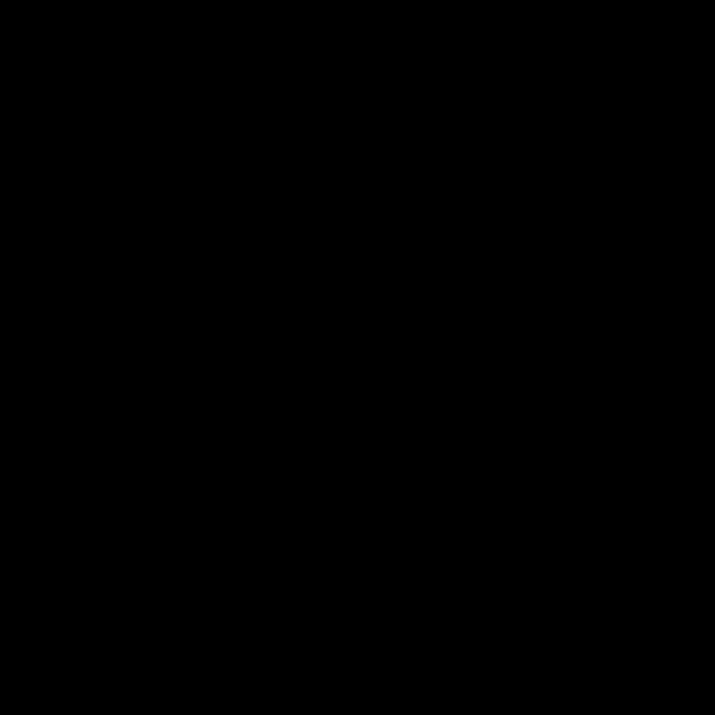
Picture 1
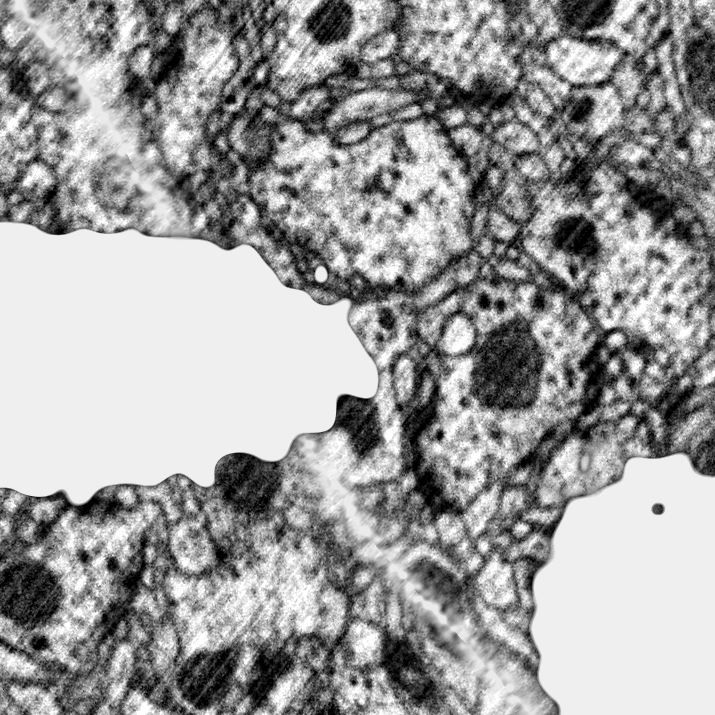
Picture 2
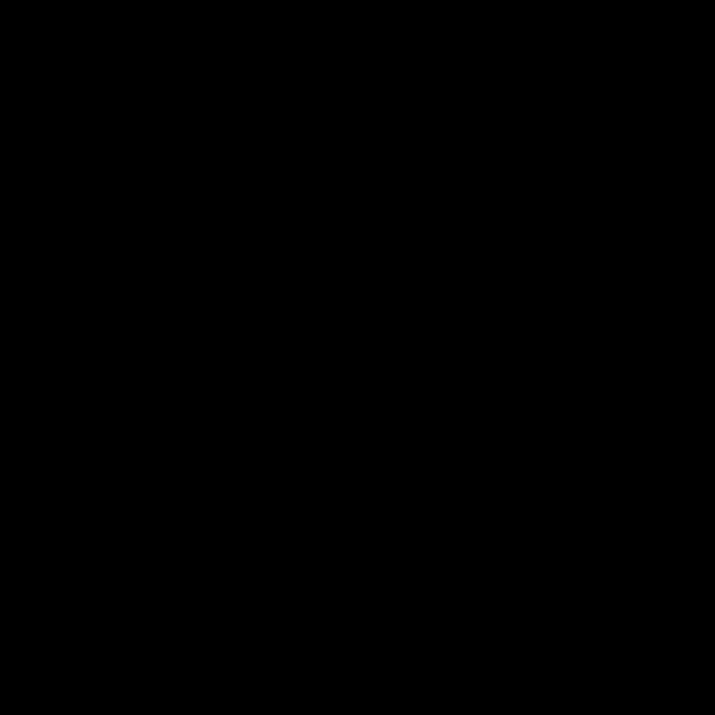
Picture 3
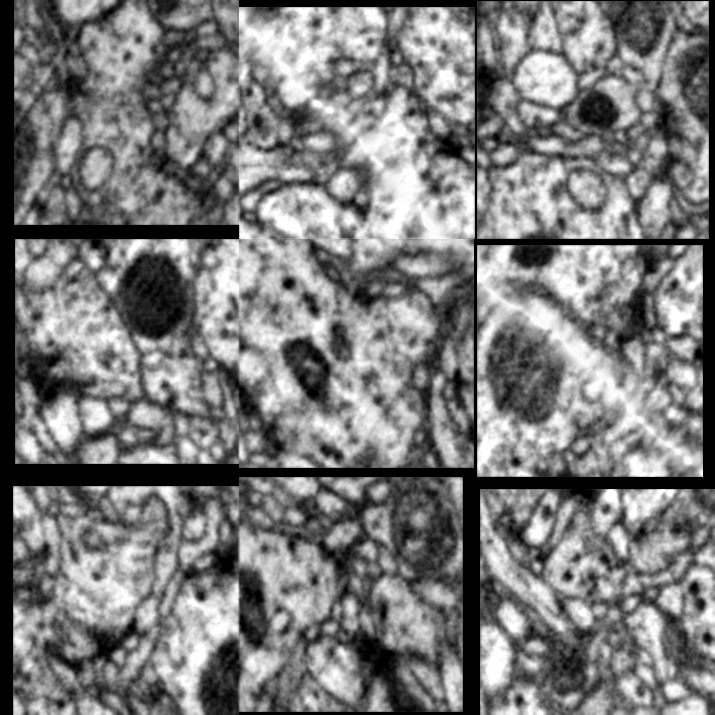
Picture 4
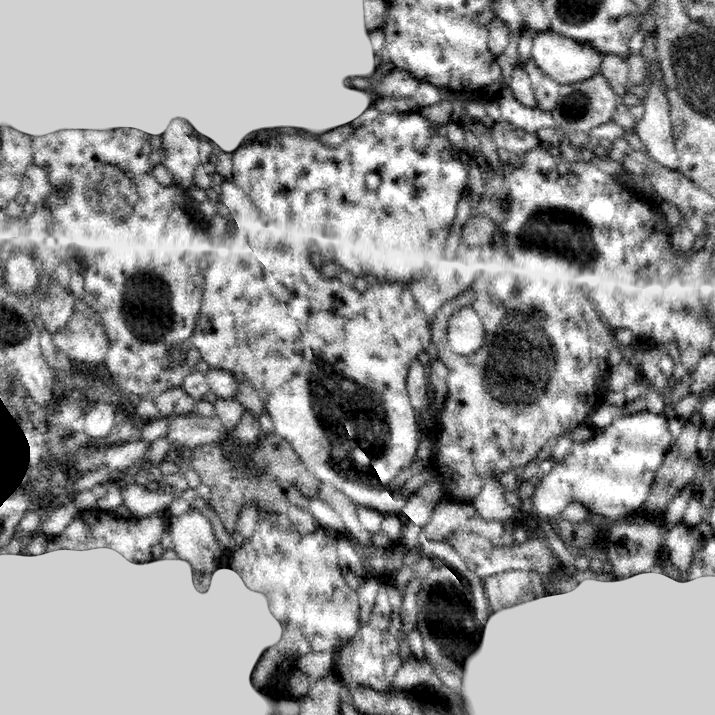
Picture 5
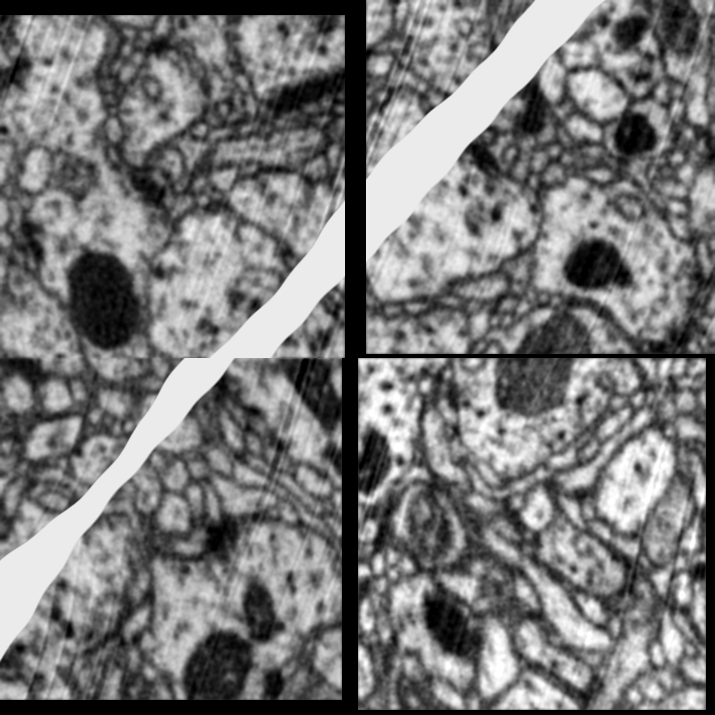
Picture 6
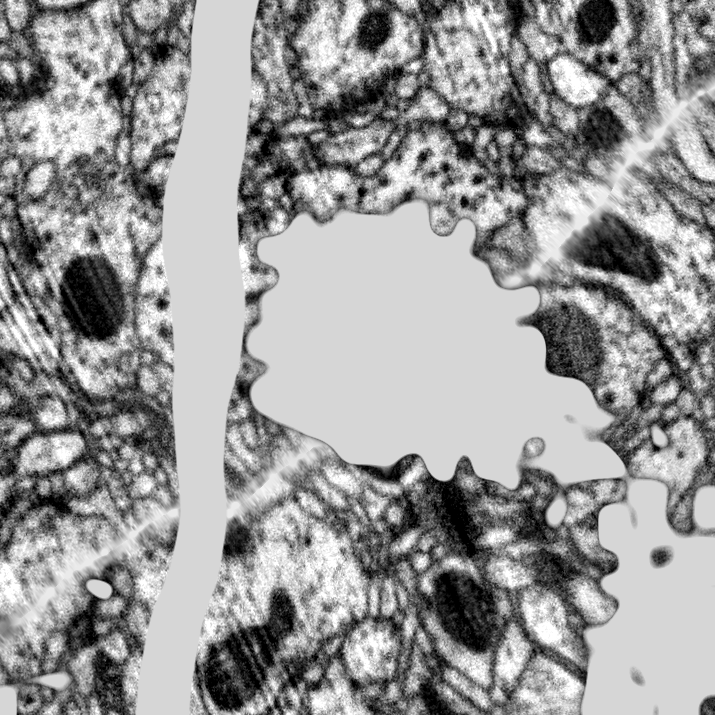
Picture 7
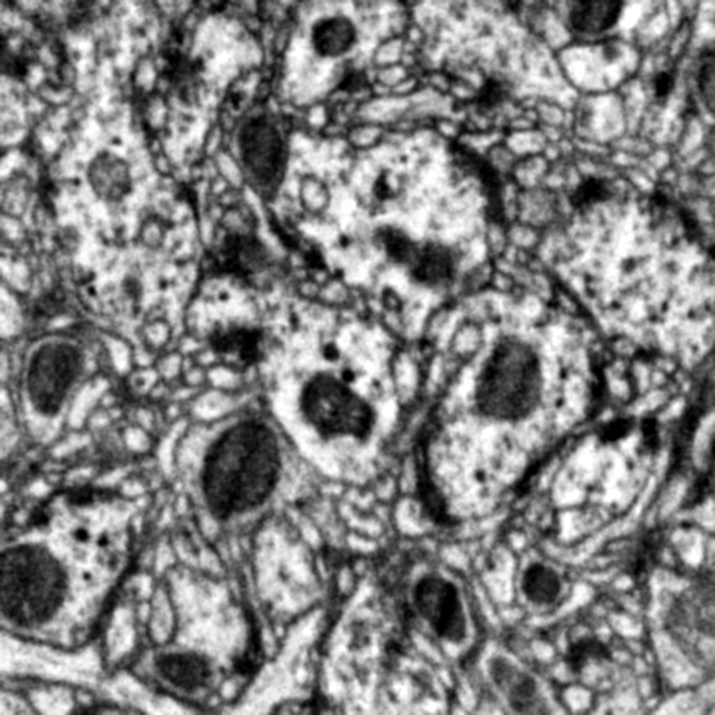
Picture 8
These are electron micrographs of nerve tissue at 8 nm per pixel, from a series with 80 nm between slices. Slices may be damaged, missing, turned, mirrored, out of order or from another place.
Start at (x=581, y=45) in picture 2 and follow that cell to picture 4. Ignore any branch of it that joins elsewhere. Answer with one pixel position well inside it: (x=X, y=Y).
(x=546, y=79)

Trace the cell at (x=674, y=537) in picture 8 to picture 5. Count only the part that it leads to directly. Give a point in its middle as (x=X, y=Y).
(x=679, y=547)

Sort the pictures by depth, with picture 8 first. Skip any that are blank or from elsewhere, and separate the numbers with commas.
8, 2, 5, 7, 6, 4

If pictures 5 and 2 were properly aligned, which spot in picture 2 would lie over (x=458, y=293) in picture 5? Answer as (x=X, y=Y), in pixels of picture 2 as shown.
(x=451, y=297)

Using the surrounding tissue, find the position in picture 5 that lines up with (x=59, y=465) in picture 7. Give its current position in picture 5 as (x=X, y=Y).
(x=103, y=476)

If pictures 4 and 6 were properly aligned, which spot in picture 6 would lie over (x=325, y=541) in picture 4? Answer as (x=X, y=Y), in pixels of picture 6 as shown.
(x=335, y=538)

